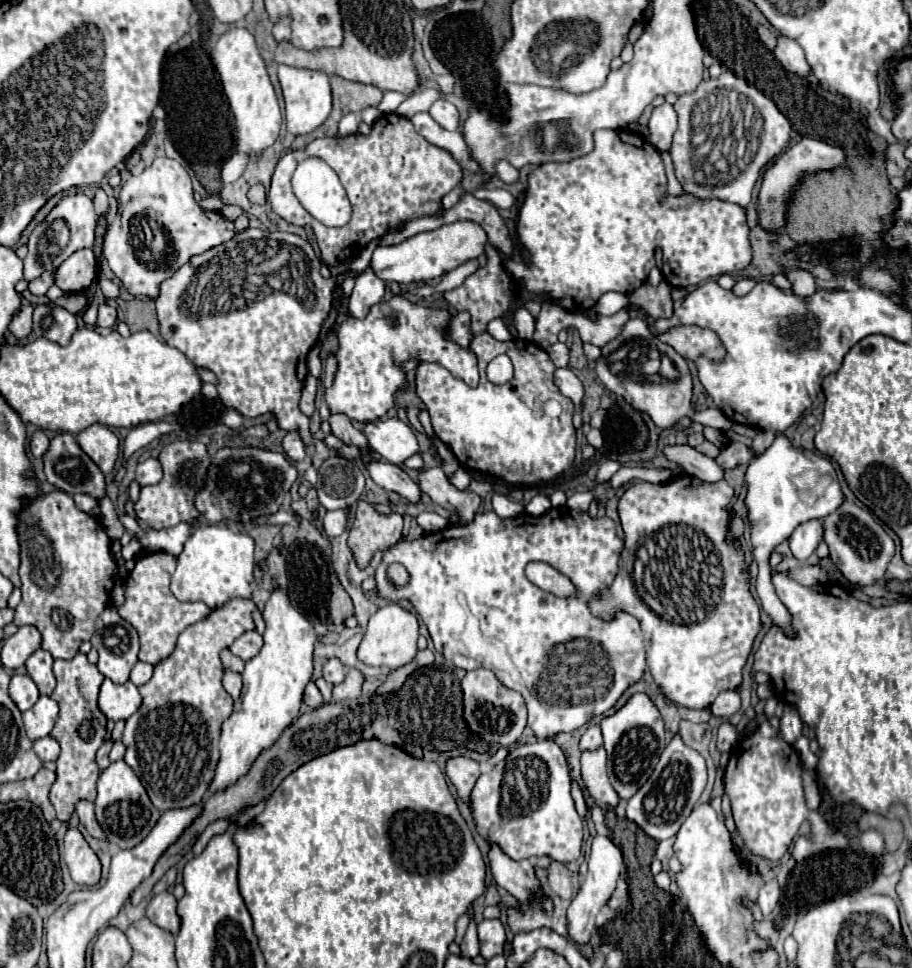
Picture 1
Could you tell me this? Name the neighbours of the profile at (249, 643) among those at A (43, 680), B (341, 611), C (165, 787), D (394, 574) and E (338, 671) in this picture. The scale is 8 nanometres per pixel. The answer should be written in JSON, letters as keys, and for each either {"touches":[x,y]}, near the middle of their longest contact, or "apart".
{"A":"apart","B":"apart","C":{"touches":[240,636]},"D":"apart","E":"apart"}

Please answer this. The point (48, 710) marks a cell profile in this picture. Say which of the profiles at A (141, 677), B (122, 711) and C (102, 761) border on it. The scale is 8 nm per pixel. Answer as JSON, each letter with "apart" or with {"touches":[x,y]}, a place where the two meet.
{"A":"apart","B":"apart","C":"apart"}

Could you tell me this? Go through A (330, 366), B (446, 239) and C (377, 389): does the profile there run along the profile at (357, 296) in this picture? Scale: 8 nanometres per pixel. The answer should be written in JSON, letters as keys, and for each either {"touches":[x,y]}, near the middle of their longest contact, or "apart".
{"A":"apart","B":{"touches":[377,277]},"C":{"touches":[367,313]}}

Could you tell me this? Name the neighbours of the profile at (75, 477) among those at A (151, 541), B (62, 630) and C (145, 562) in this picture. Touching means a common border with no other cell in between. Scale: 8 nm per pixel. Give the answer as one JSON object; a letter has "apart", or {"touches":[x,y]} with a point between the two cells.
{"A":"apart","B":{"touches":[64,492]},"C":"apart"}

